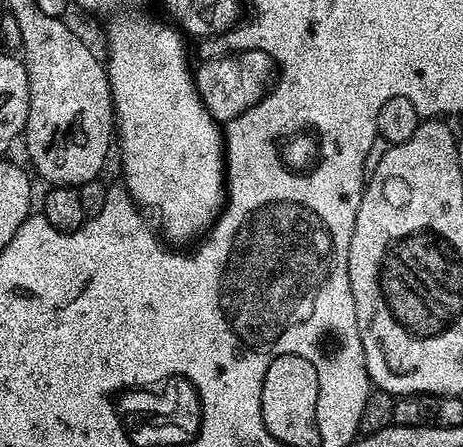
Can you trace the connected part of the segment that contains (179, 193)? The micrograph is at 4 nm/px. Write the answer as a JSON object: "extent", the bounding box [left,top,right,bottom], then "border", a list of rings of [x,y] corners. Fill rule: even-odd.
{"extent":[104,16,226,246],"border":[[[146,16],[112,21],[106,32],[110,57],[105,57],[104,67],[114,103],[116,152],[122,155],[121,183],[139,208],[151,208],[162,219],[161,235],[171,245],[186,246],[193,236],[201,237],[213,226],[224,207],[226,149],[223,129],[198,93],[192,62],[190,66],[186,57],[187,37],[173,23],[165,23]]]}

